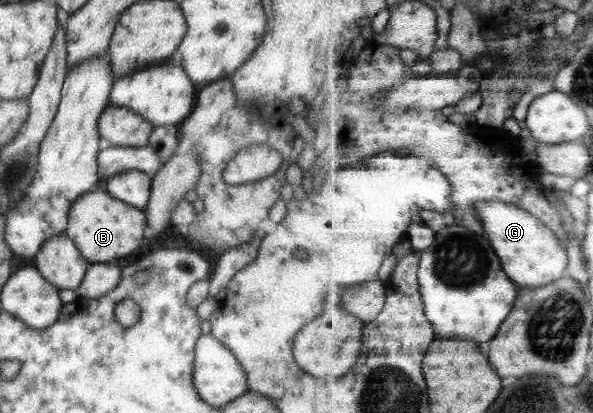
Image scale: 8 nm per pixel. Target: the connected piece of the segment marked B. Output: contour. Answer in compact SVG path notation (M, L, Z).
M102 188L84 192L69 208L69 220L64 234L73 238L79 254L89 264L114 262L141 247L141 240L146 232L145 214L138 208L129 206L113 198Z

